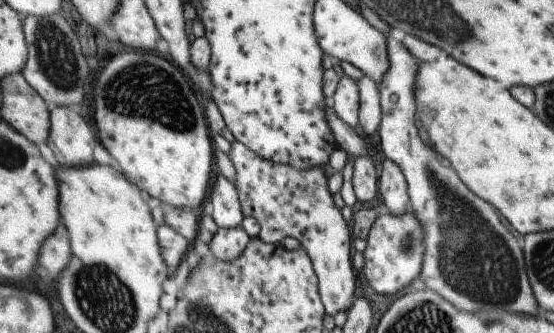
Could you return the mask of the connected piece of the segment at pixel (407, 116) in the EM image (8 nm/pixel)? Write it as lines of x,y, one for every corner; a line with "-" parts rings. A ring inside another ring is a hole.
396,32
390,33
386,38
386,51
388,52
389,66
382,74
378,83
379,106
381,118
378,124
378,139
384,157
391,159
404,172
405,182
408,184
409,211
421,221
423,227
423,253
419,279
428,285
434,293
442,299
452,303
456,309
462,311
498,311
536,316
538,305
527,280
524,269
521,247
518,246
516,237
504,229
496,211
470,193
464,183
458,179
452,167
440,163
441,157
428,145
424,145
418,137
418,130
414,126
415,103
413,100
413,81
417,63
409,51
398,41

